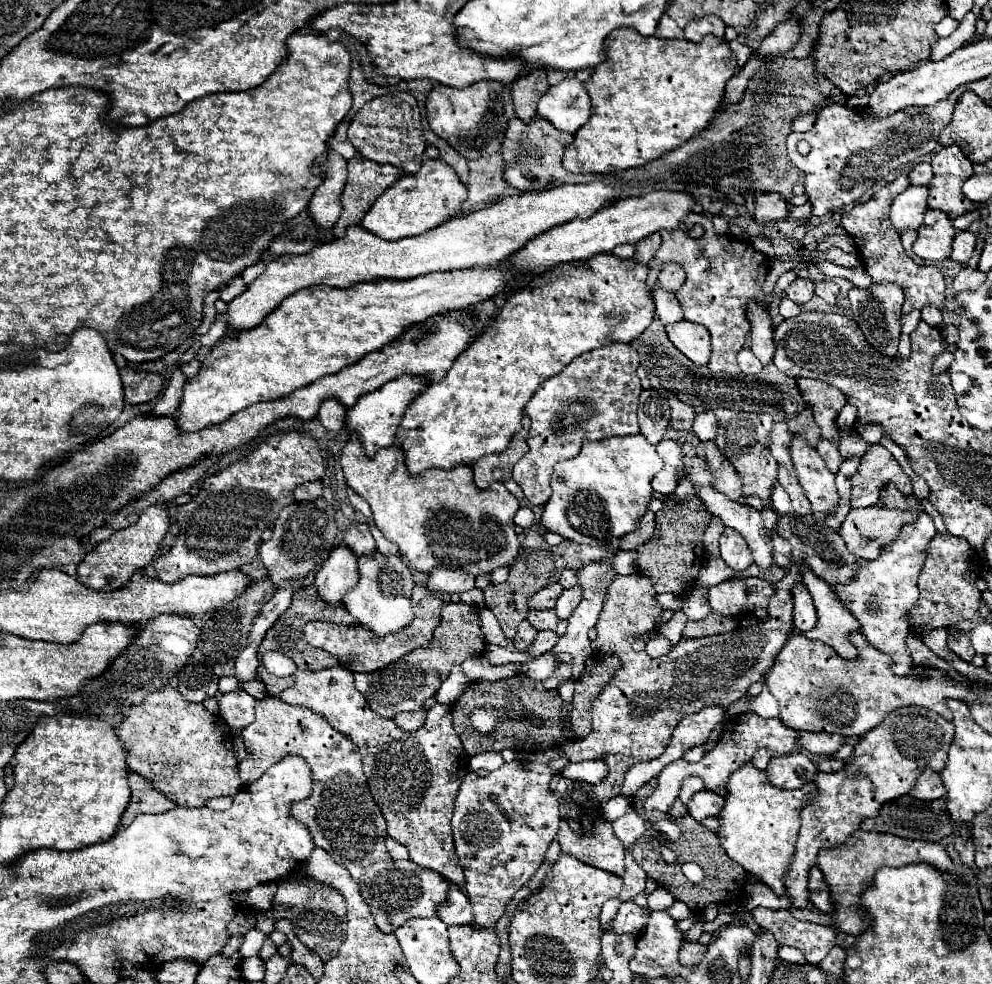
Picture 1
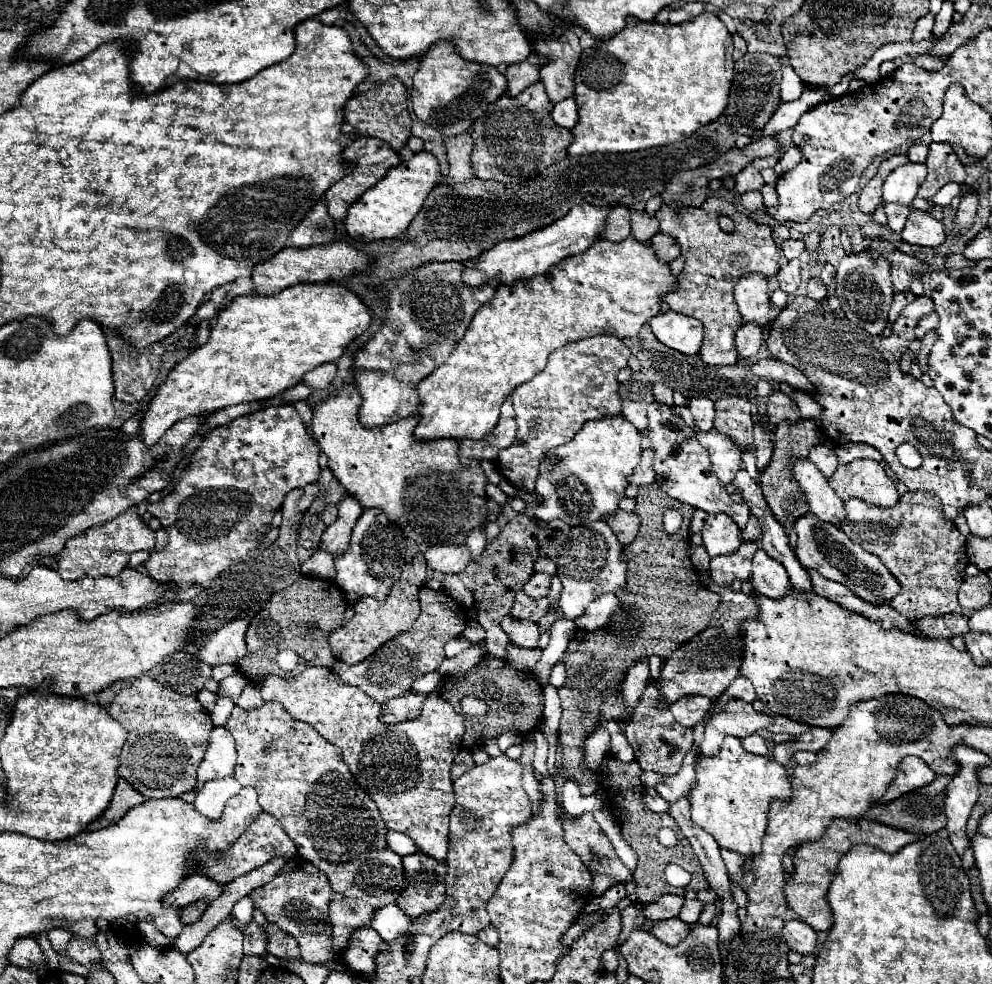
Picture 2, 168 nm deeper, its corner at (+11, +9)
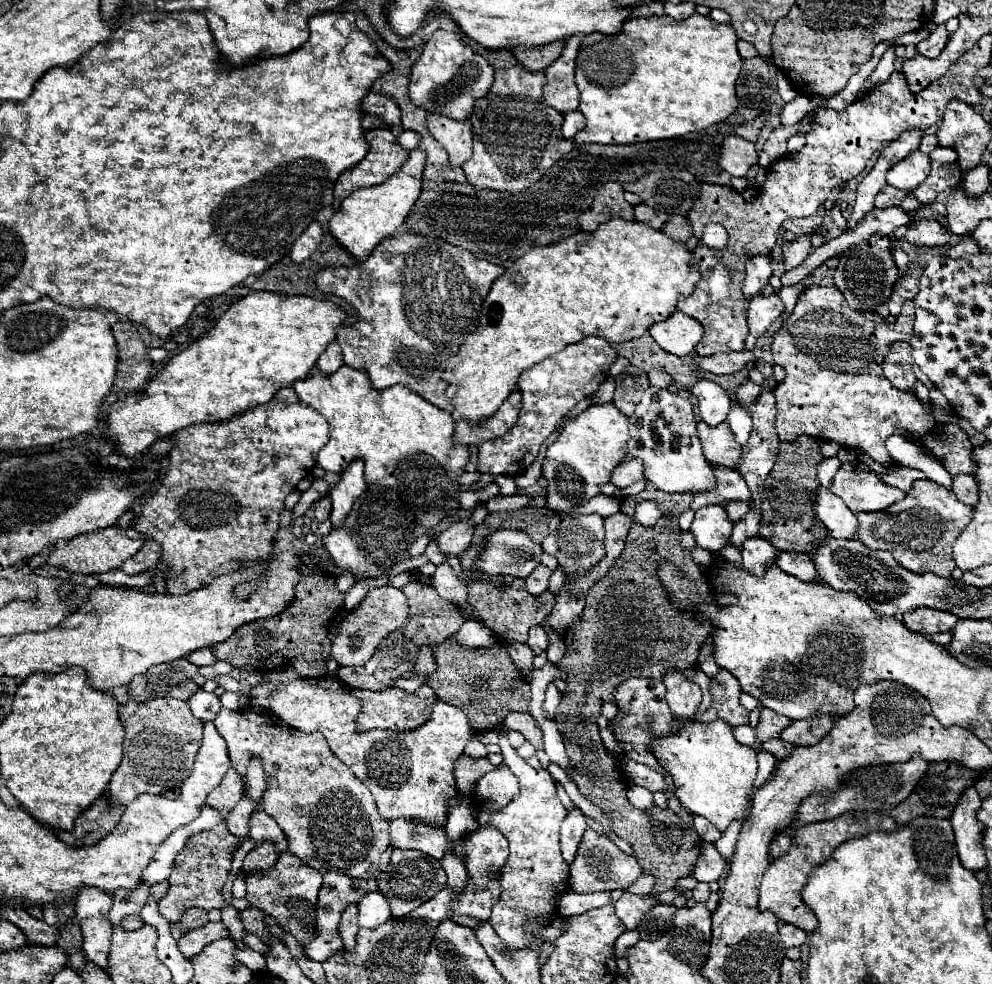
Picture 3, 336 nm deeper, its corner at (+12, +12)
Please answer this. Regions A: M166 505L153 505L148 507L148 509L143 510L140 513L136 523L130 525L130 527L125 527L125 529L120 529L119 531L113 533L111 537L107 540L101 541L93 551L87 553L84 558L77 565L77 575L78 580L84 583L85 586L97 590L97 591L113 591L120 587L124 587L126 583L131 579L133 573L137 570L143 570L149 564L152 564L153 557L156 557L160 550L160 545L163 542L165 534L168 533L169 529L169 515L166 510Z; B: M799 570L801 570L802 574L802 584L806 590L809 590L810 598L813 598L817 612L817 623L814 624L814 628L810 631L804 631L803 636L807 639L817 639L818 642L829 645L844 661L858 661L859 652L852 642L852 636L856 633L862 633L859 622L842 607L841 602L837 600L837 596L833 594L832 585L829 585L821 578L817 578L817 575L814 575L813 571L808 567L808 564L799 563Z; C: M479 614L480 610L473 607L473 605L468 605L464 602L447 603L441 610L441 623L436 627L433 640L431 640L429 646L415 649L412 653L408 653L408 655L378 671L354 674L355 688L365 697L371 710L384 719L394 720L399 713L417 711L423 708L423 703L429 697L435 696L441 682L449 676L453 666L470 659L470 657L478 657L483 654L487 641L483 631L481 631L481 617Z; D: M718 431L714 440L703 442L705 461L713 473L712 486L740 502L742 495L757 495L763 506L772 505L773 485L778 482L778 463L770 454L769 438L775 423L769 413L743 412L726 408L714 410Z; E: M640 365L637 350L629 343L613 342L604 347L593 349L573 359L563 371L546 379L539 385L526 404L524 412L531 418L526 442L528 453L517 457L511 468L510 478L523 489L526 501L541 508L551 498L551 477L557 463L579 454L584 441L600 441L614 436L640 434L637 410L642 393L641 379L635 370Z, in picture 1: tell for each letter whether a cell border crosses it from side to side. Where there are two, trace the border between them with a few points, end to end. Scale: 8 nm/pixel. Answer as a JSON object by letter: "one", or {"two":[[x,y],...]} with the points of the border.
{"A":"one","B":"one","C":"one","D":{"two":[[714,440],[716,448],[736,471],[741,482],[741,490],[744,494]]},"E":"one"}

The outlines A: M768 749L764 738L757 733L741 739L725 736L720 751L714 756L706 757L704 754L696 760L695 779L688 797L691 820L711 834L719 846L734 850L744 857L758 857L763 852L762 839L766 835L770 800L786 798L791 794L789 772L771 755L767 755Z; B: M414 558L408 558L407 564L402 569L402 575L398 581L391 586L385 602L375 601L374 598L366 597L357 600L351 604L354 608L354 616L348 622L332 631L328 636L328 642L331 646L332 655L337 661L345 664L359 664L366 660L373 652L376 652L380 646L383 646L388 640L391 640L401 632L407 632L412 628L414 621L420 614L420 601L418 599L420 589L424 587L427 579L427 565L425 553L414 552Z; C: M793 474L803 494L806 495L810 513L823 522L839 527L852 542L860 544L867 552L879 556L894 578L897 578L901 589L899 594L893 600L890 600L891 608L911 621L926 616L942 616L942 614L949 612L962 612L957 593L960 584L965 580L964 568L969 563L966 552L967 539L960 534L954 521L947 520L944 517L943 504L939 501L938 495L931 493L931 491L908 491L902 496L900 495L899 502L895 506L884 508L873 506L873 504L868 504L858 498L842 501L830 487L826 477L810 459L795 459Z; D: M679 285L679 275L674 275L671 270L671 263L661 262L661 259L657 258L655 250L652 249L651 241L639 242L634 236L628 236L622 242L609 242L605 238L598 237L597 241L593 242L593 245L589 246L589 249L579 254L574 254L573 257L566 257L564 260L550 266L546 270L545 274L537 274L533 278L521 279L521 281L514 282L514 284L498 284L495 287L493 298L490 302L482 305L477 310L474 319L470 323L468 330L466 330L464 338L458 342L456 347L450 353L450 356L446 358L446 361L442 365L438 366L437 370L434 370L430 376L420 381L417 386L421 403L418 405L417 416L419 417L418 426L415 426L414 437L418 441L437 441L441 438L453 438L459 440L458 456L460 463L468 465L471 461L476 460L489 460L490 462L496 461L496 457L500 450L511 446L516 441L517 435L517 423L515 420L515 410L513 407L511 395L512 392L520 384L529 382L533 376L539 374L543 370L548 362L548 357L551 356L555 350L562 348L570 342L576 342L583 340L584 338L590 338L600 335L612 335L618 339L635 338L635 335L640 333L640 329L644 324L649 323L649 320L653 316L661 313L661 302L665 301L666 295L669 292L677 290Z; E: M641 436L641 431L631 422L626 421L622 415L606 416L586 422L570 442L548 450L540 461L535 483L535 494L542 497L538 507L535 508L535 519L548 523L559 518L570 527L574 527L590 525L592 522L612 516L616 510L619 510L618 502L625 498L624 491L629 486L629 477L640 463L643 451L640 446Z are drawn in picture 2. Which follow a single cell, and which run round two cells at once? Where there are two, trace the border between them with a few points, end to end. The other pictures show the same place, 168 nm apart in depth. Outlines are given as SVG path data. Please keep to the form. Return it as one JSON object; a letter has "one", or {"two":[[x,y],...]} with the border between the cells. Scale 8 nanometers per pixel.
{"A":{"two":[[741,739],[740,743],[748,751],[757,755],[766,755]]},"B":"one","C":{"two":[[844,501],[845,516],[839,527]]},"D":{"two":[[510,397],[501,403],[497,422],[483,437],[463,438],[459,441]]},"E":"one"}

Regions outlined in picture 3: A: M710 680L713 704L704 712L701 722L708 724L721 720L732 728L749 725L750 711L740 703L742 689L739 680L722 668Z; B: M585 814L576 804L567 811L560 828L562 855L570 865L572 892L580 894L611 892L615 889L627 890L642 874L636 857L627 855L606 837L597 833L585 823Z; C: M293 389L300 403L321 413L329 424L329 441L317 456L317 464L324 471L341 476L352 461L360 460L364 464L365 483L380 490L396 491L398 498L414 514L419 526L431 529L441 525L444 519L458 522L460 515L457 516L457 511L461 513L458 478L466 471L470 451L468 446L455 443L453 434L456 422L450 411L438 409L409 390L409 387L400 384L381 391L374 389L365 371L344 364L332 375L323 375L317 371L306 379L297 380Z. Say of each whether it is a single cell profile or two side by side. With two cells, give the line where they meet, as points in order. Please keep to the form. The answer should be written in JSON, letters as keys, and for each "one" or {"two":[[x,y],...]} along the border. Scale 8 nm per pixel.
{"A":"one","B":{"two":[[587,827],[582,833],[570,865]]},"C":"one"}

